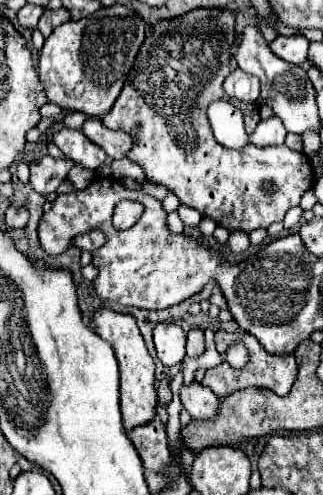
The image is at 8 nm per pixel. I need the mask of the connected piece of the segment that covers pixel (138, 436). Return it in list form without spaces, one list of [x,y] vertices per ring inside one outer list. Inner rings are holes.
[[[155,414],[155,418],[151,422],[129,430],[127,436],[133,442],[143,466],[159,474],[161,468],[169,462],[167,434],[165,434],[165,426],[163,426],[159,414]]]

